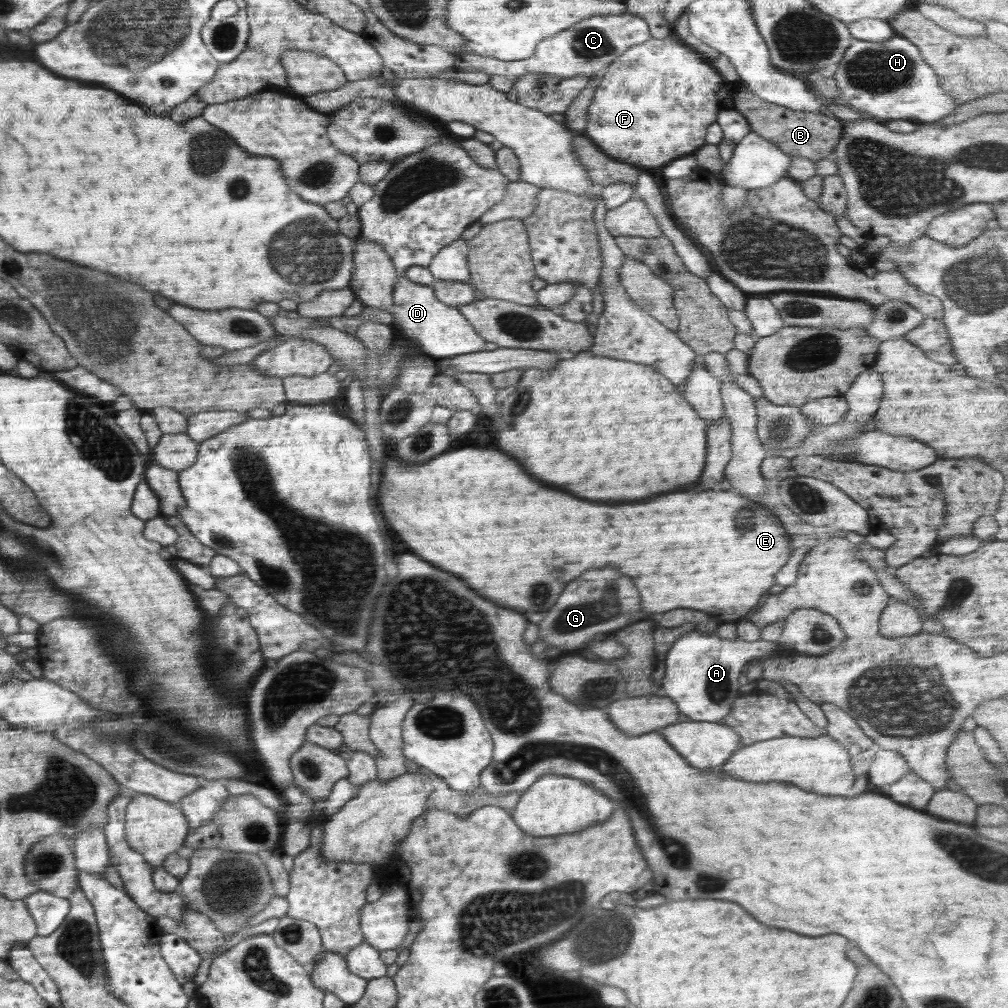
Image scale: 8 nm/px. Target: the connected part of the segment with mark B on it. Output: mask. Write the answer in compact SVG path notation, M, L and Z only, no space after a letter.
M742 85L734 93L734 109L748 120L752 133L773 142L785 155L791 157L804 157L814 162L826 159L843 133L841 120L823 113L793 111L791 108L769 103Z

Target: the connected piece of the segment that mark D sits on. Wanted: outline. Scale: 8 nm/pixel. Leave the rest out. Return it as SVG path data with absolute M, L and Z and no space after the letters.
M401 276L396 279L392 296L390 313L394 314L395 329L402 330L415 340L424 354L437 359L484 350L487 341L476 336L474 327L456 307L440 302L432 286L421 285Z

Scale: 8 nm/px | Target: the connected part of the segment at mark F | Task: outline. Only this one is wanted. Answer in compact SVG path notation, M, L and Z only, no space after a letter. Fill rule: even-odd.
M675 35L663 39L652 37L642 44L631 46L606 68L605 75L602 77L601 83L596 87L594 98L591 100L589 110L587 110L586 136L590 137L607 155L619 161L633 164L644 170L646 170L646 168L664 166L666 163L676 160L678 157L692 154L692 152L706 144L708 127L716 122L718 112L723 108L723 104L720 102L717 94L725 81L723 76L708 59L702 54L692 50L688 44L682 42Z

